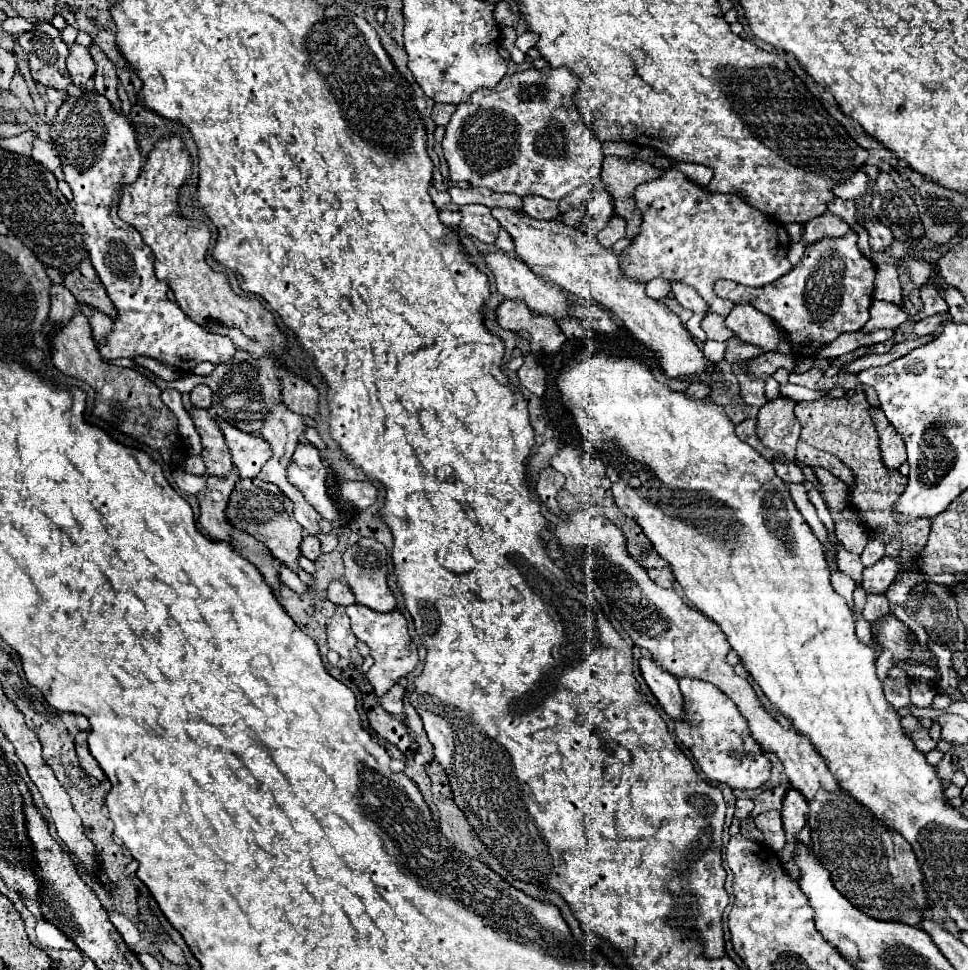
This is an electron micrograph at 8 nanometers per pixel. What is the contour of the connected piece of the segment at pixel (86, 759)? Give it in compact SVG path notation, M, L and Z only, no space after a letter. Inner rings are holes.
M80 731L80 733L76 735L76 753L78 753L80 765L82 765L82 769L84 769L88 775L96 777L98 781L106 781L104 771L100 769L100 765L94 761L94 757L92 757L92 755L90 755L90 751L88 751L86 737L88 737L88 731Z

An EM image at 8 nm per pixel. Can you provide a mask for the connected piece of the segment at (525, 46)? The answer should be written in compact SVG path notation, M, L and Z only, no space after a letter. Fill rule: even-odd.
M524 31L524 33L516 39L516 47L518 47L522 53L526 53L530 47L536 45L536 41L538 41L538 35L534 35L532 31Z

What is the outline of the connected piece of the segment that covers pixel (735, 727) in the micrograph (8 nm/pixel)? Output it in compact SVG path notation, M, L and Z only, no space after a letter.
M680 679L684 697L684 717L674 721L676 737L692 751L700 769L710 781L726 783L732 789L758 789L770 779L772 763L764 749L750 735L748 721L738 707L718 687L708 681Z

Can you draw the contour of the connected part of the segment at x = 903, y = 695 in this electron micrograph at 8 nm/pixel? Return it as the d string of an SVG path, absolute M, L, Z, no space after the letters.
M886 679L886 681L884 681L884 695L886 695L888 703L890 703L894 709L900 709L900 707L910 705L908 685L898 683L898 681L894 681L894 679Z

